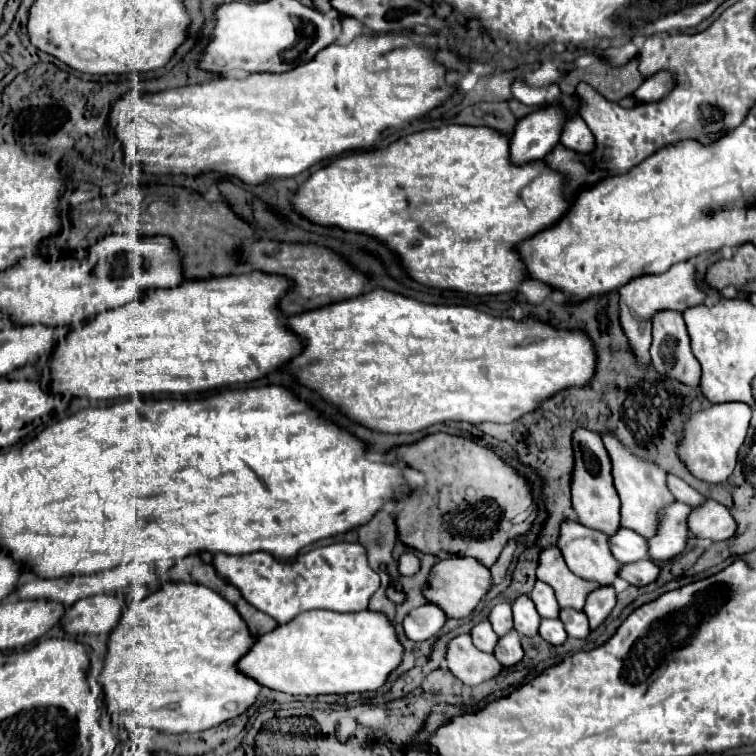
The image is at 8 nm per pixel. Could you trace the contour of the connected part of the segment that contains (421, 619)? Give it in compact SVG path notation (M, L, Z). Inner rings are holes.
M424 604L420 608L414 608L402 622L406 638L412 642L422 642L432 638L446 622L444 612L434 604Z

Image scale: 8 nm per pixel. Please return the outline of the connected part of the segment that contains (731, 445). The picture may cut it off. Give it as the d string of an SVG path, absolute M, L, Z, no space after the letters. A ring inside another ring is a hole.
M740 402L716 404L702 412L696 412L686 422L682 444L678 444L678 458L682 460L682 464L686 464L690 474L696 476L698 480L708 482L708 484L726 482L730 474L734 472L738 450L746 438L750 418L752 418L752 408Z

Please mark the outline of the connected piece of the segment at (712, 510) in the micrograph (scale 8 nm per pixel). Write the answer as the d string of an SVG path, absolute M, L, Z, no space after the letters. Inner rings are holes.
M704 500L698 508L690 510L688 528L696 538L708 538L714 542L728 540L736 532L736 522L728 508L714 500Z

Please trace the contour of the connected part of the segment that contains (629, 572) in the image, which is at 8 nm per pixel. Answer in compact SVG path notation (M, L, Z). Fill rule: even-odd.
M646 558L646 560L640 560L638 564L622 564L618 574L622 580L626 580L632 586L646 586L658 578L660 566L650 558Z

